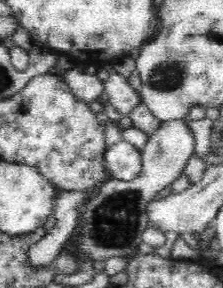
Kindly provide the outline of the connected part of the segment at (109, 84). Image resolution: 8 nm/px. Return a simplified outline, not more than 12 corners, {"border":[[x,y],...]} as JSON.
{"border":[[120,74],[104,80],[104,100],[130,117],[141,99]]}

